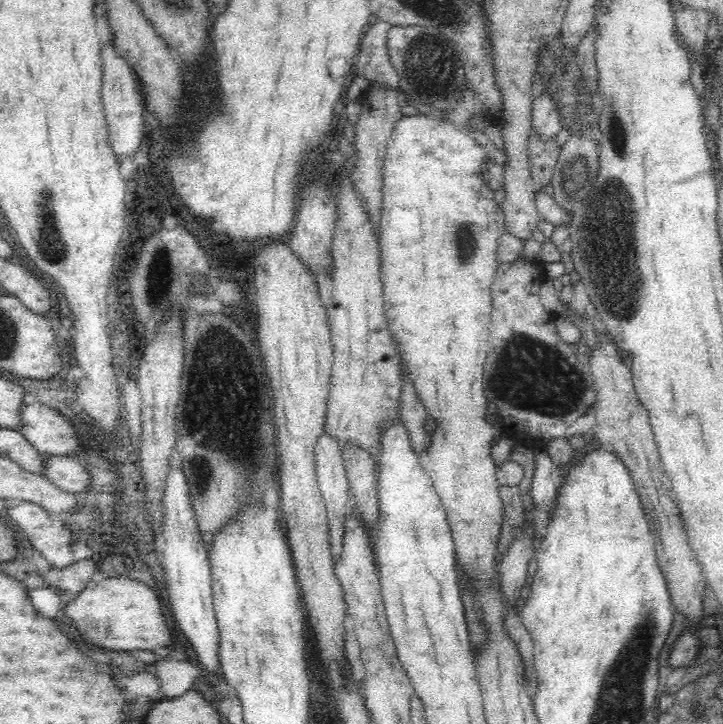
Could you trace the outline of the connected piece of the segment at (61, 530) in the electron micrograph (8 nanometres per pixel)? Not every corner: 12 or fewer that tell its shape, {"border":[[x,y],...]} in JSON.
{"border":[[31,502],[9,504],[18,526],[50,566],[74,562],[76,537]]}

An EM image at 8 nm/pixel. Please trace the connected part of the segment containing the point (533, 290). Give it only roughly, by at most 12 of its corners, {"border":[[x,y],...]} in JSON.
{"border":[[545,263],[499,264],[487,402],[528,448],[596,425],[590,349],[544,309]]}

